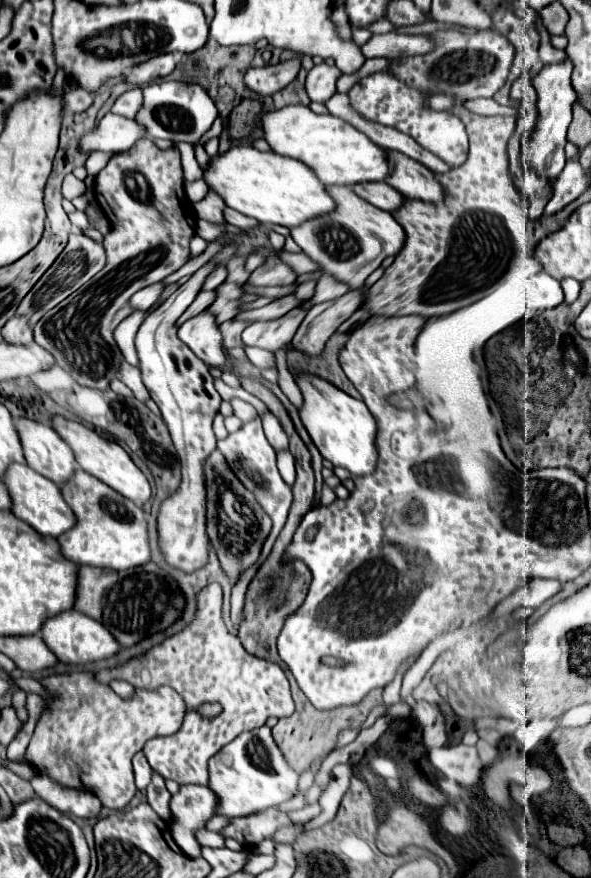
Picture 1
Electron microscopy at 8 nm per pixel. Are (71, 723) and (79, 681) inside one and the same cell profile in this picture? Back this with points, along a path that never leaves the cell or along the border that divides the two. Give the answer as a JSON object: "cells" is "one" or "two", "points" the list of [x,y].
{"cells":"one","points":[[84,713]]}

